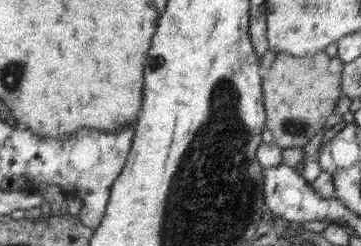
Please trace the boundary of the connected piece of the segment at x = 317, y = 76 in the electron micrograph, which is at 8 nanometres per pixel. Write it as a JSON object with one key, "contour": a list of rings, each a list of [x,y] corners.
{"contour":[[[278,52],[268,74],[261,79],[261,97],[265,112],[265,126],[278,148],[303,148],[321,130],[327,116],[334,112],[335,102],[341,96],[341,69],[343,63],[336,56],[313,52],[303,57]]]}

